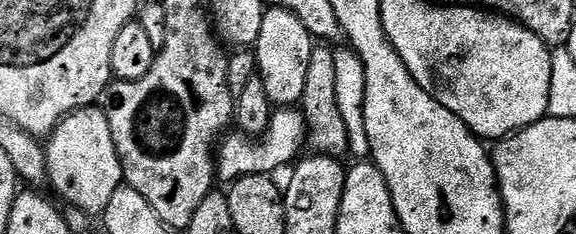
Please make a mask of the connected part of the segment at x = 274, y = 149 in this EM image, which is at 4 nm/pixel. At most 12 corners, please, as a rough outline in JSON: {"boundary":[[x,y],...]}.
{"boundary":[[290,106],[268,130],[237,130],[216,148],[217,179],[270,176],[307,147],[306,119]]}

